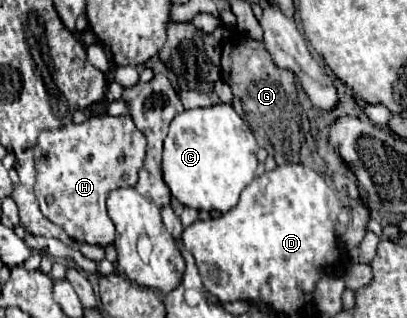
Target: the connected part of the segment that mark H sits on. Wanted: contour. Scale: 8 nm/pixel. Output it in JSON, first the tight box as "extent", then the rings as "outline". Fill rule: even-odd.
{"extent":[33,115,145,247],"outline":[[[95,115],[79,125],[69,123],[55,131],[41,131],[33,147],[37,167],[35,195],[41,213],[77,243],[101,247],[113,243],[115,225],[107,215],[105,199],[113,189],[137,183],[137,171],[145,161],[145,143],[145,135],[129,115]]]}

